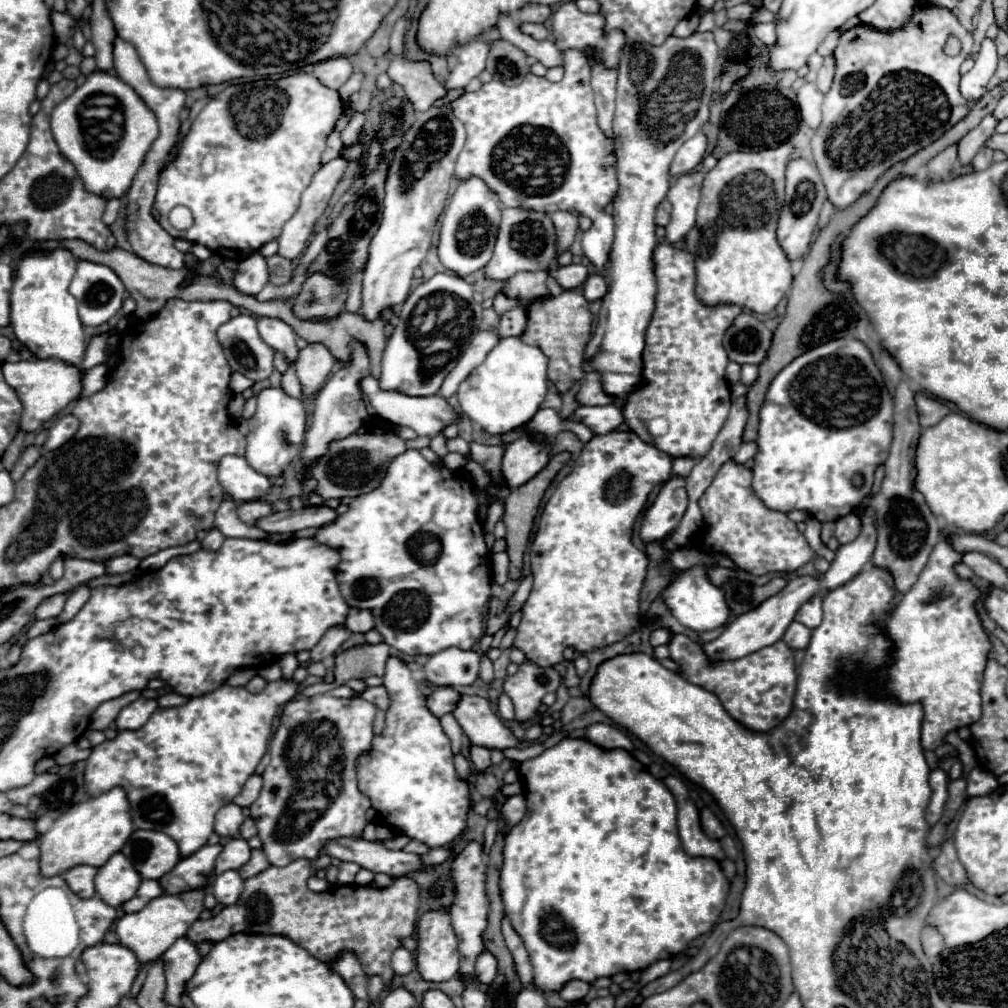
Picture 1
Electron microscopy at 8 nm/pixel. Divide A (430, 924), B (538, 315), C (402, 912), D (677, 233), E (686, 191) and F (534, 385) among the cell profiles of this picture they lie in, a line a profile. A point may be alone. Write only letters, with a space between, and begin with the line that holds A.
A
B
C
D E
F

